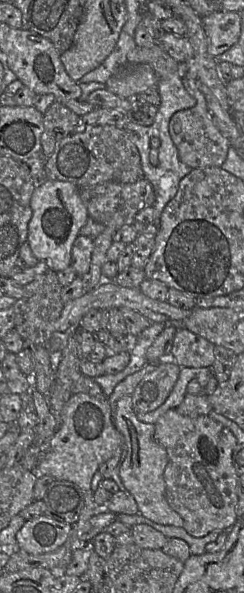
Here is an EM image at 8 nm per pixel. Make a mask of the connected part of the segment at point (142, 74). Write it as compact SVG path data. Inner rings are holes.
M148 64L125 65L105 84L105 89L125 99L134 99L149 88L156 87L159 77Z

